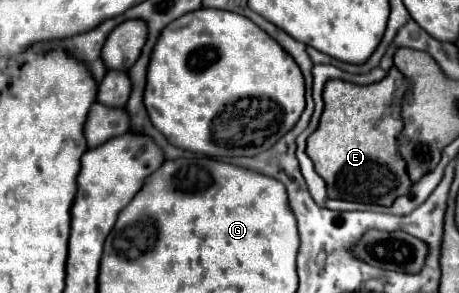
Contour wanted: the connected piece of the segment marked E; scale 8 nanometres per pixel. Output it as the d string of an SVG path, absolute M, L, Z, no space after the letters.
M396 67L372 85L354 85L340 79L324 85L324 113L318 129L308 137L306 153L314 161L316 173L326 181L328 197L392 205L396 197L408 193L412 181L396 149L396 135L402 129L400 103L406 87L406 77Z

